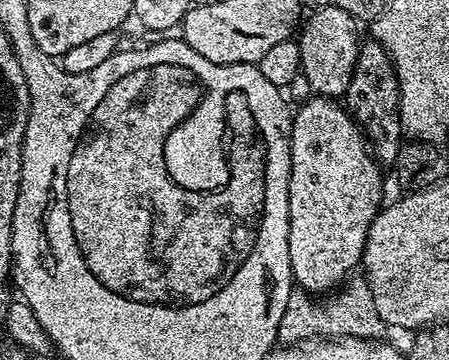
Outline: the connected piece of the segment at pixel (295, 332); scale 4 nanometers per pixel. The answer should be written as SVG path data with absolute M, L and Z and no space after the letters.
M360 272L351 273L347 282L332 302L318 304L307 293L291 293L285 314L277 326L277 341L283 344L295 344L296 341L311 339L341 338L344 336L362 339L381 339L388 326L380 318L379 310L372 299L371 288L365 275Z

